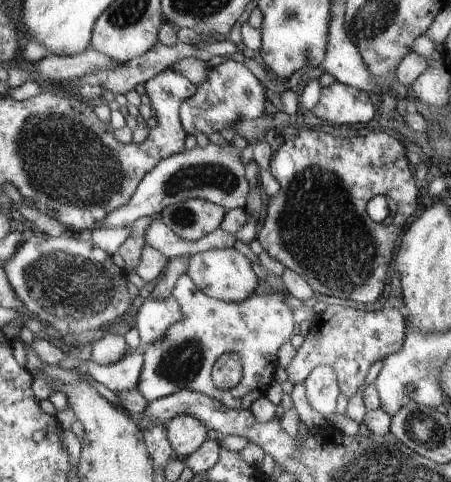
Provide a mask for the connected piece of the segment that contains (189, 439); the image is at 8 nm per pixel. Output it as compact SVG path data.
M178 416L165 422L168 441L175 457L184 459L206 442L206 427L195 416Z

